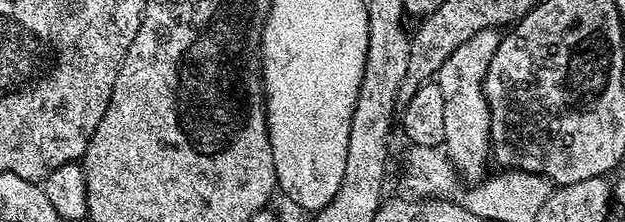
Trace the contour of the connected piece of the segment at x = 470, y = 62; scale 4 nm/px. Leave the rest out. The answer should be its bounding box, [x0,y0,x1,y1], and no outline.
[435,27,503,185]

